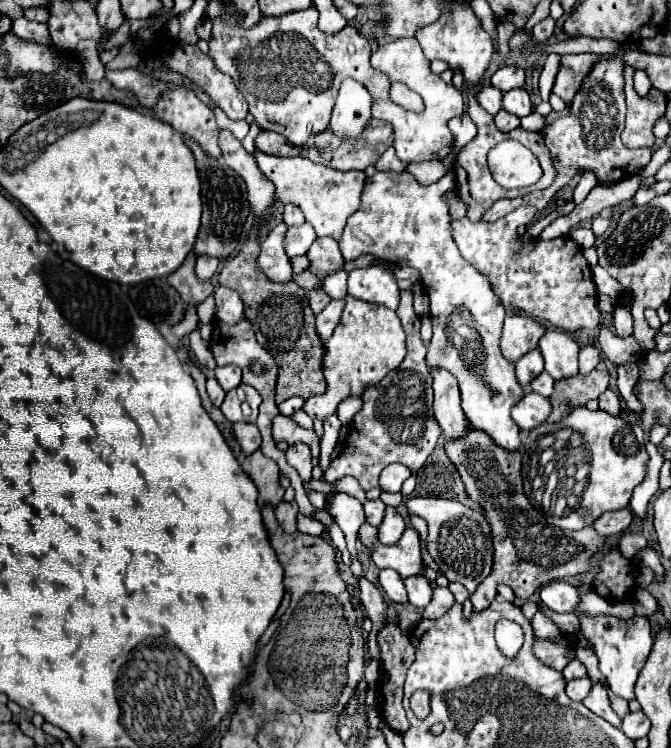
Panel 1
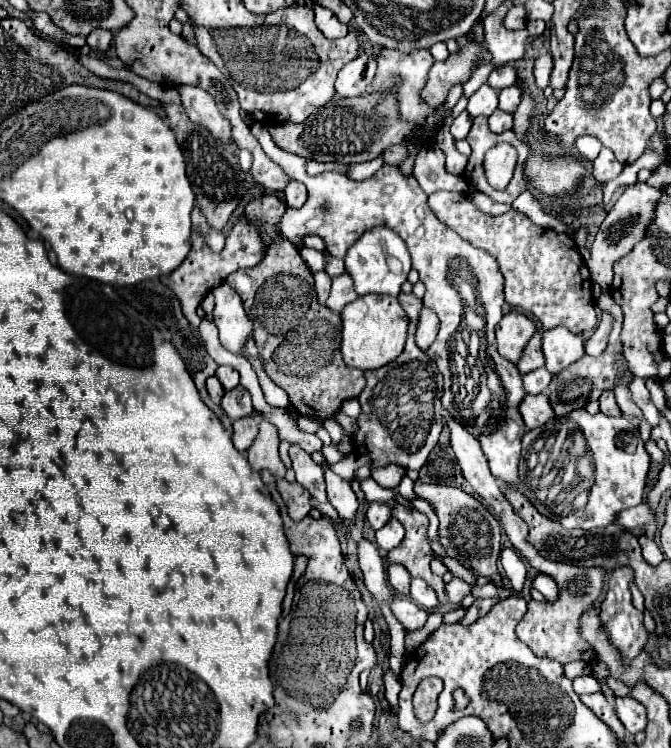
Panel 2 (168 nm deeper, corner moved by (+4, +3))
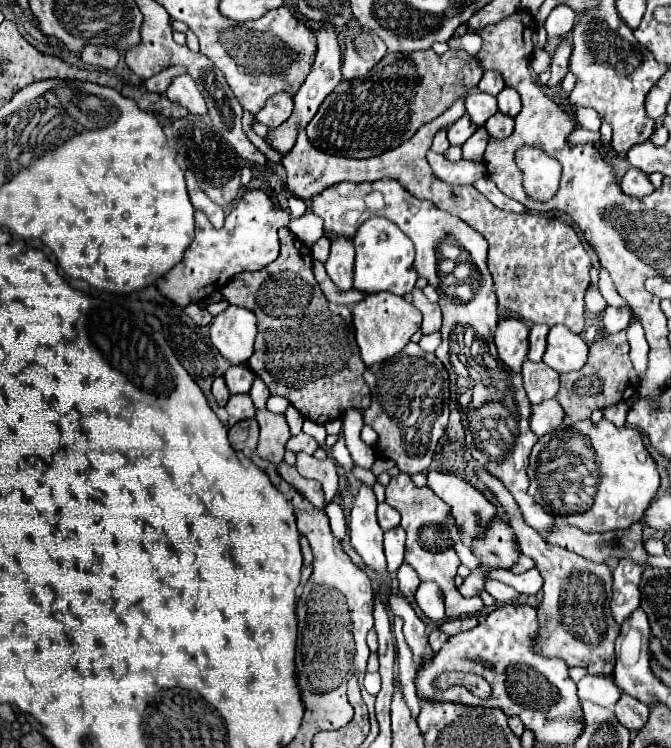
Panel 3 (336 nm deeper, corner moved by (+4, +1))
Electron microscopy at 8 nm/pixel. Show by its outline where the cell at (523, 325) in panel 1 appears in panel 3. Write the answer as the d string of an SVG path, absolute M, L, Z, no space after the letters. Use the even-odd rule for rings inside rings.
M516 318L500 320L496 326L494 344L498 348L498 356L512 372L520 372L522 362L526 360L528 332L528 326Z

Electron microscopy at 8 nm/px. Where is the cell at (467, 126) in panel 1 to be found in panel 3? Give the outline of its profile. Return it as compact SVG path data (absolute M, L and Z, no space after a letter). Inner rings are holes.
M464 114L460 120L456 120L452 126L448 126L448 142L452 146L462 146L474 132L476 132L476 126L474 122Z

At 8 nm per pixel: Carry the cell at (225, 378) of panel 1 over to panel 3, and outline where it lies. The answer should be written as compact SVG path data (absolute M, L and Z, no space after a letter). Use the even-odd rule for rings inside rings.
M232 366L224 376L230 394L248 394L254 382L254 372L248 366Z

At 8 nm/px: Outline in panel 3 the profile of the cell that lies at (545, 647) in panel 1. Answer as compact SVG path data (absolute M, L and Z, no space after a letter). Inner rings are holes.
M482 468L476 470L476 476L494 492L498 502L504 506L506 518L516 534L522 554L530 556L536 562L536 570L544 578L544 588L542 588L544 598L538 608L538 622L540 622L538 650L544 656L548 654L548 656L564 658L570 668L582 666L588 670L588 674L612 676L614 662L616 662L614 642L618 638L620 626L614 622L610 610L612 572L608 564L596 564L574 552L568 552L562 546L550 546L534 528L530 528L524 522L518 504L514 502L514 498L508 494L508 490L498 478L490 476Z

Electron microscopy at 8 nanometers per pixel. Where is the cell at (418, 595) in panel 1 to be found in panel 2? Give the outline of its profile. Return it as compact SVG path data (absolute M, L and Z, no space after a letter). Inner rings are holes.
M412 578L412 584L410 584L410 596L416 604L420 604L422 608L430 610L438 604L438 598L434 594L434 590L422 580L422 578Z

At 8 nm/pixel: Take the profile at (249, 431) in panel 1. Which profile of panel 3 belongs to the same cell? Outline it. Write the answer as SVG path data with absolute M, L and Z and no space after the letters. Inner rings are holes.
M254 418L236 422L228 430L228 438L230 438L230 444L236 450L242 450L244 454L250 456L256 450L256 444L258 444L258 422Z

